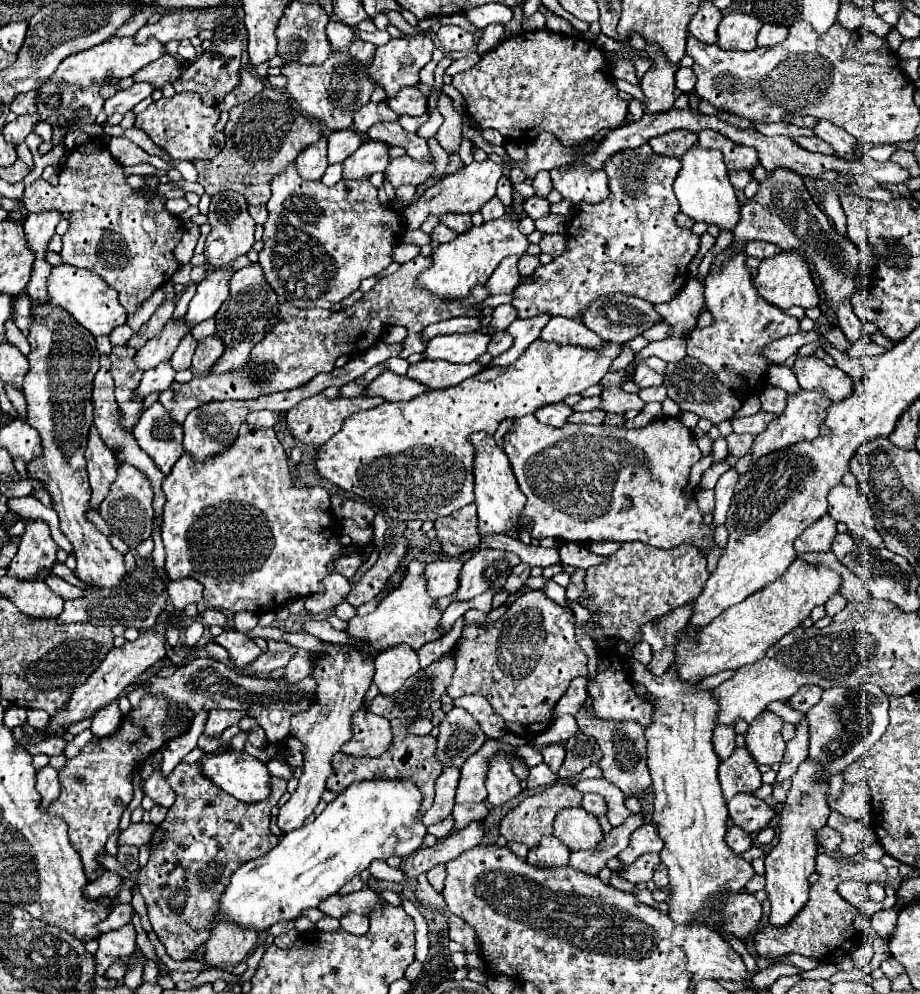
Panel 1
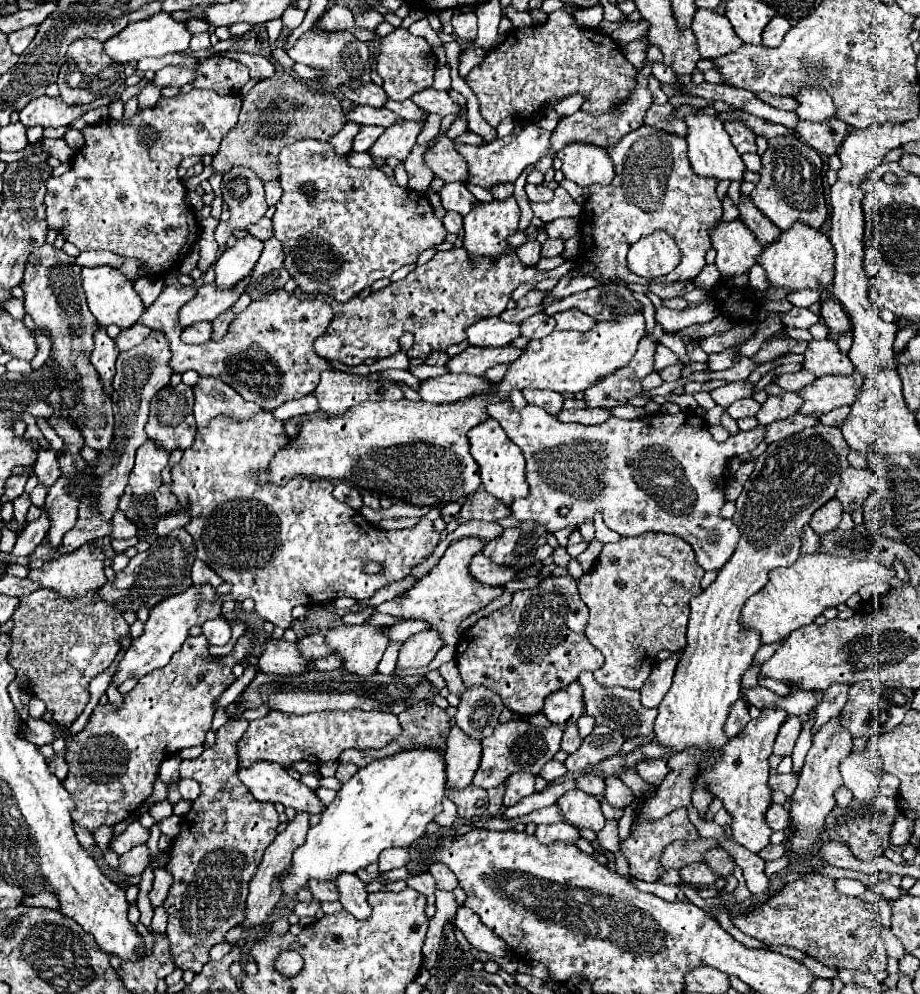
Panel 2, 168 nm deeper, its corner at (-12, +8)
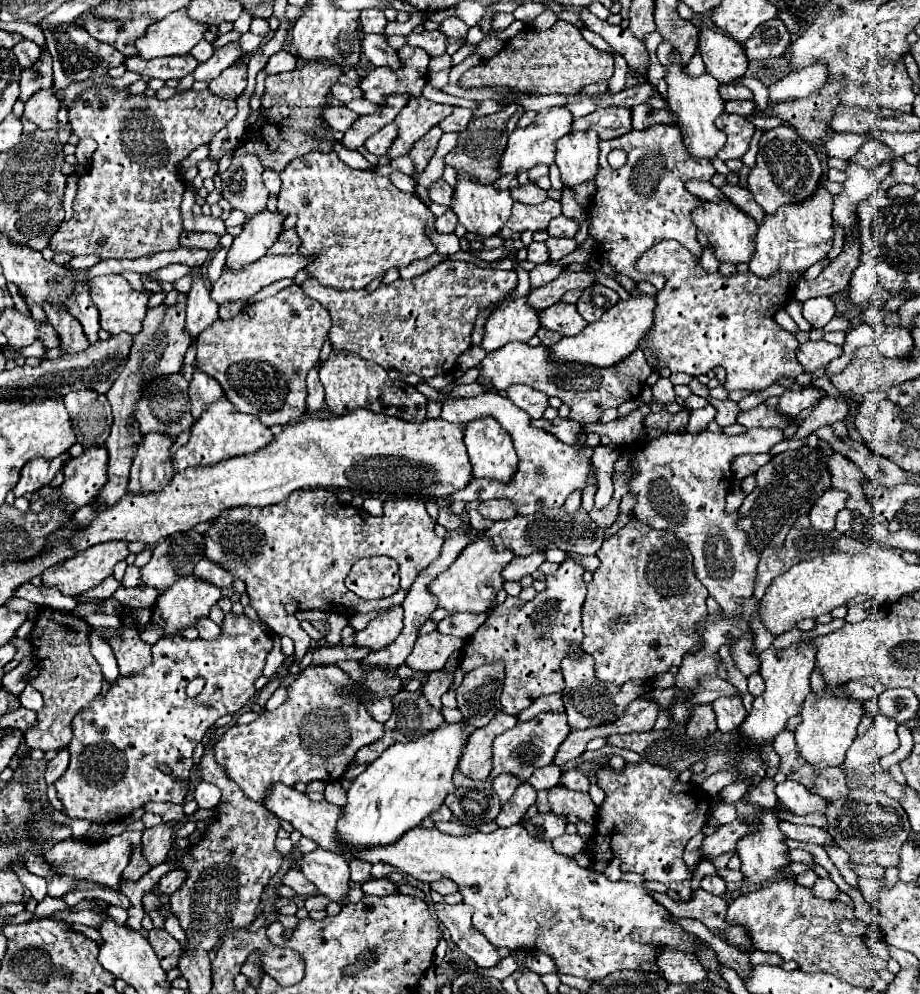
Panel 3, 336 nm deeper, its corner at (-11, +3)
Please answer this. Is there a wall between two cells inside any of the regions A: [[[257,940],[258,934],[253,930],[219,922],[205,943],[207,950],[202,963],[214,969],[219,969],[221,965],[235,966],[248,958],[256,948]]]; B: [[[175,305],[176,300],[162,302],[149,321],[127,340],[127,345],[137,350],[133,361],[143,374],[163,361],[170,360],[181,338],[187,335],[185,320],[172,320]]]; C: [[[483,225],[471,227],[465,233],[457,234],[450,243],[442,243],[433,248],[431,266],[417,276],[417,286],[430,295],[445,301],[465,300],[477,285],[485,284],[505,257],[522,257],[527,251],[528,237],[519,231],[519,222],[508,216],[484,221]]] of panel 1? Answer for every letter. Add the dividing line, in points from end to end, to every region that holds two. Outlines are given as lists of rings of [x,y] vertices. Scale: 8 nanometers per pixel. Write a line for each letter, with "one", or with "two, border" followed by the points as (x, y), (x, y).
A: one
B: two, border (171, 320), (154, 336), (137, 350)
C: one

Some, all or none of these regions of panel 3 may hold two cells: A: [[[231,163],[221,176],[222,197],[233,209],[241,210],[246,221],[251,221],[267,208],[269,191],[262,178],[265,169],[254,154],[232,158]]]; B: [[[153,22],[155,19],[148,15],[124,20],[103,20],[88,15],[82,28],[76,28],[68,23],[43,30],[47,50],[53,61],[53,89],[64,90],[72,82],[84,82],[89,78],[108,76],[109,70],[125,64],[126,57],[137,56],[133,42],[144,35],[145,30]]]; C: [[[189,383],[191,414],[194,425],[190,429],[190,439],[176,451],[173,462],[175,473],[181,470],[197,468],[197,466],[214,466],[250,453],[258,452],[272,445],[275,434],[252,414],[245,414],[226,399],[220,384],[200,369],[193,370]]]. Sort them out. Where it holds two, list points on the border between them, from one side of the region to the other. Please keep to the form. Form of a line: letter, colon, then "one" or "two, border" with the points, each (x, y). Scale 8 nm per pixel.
A: one
B: two, border (83, 26), (94, 37), (110, 43), (126, 56)
C: two, border (225, 399), (219, 399), (212, 403), (194, 421)

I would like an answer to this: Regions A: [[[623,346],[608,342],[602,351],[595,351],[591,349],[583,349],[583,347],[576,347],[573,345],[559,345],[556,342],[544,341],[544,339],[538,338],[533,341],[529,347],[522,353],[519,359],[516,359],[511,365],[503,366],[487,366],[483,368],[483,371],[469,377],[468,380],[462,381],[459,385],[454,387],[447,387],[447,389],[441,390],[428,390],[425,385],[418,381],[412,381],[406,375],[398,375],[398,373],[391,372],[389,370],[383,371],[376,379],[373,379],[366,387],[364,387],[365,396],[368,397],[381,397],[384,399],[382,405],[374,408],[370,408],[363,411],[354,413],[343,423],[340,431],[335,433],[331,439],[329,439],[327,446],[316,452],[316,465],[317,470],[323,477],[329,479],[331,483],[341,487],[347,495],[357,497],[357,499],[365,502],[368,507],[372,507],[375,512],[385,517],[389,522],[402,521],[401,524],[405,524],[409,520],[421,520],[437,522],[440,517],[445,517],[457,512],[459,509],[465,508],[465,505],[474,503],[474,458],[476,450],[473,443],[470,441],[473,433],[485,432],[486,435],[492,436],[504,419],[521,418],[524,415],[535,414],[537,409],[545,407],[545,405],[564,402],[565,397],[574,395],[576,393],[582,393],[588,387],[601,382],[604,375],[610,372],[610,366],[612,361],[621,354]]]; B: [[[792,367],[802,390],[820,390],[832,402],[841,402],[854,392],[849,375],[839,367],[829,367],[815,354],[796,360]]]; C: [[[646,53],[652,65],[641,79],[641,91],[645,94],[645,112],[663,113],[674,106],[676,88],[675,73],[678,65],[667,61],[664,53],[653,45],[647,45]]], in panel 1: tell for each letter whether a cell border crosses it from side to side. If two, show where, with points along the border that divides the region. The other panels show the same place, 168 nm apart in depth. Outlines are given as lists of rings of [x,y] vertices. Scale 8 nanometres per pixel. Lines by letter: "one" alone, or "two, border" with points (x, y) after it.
A: two, border (427, 389), (425, 392), (409, 400), (384, 401)
B: one
C: one

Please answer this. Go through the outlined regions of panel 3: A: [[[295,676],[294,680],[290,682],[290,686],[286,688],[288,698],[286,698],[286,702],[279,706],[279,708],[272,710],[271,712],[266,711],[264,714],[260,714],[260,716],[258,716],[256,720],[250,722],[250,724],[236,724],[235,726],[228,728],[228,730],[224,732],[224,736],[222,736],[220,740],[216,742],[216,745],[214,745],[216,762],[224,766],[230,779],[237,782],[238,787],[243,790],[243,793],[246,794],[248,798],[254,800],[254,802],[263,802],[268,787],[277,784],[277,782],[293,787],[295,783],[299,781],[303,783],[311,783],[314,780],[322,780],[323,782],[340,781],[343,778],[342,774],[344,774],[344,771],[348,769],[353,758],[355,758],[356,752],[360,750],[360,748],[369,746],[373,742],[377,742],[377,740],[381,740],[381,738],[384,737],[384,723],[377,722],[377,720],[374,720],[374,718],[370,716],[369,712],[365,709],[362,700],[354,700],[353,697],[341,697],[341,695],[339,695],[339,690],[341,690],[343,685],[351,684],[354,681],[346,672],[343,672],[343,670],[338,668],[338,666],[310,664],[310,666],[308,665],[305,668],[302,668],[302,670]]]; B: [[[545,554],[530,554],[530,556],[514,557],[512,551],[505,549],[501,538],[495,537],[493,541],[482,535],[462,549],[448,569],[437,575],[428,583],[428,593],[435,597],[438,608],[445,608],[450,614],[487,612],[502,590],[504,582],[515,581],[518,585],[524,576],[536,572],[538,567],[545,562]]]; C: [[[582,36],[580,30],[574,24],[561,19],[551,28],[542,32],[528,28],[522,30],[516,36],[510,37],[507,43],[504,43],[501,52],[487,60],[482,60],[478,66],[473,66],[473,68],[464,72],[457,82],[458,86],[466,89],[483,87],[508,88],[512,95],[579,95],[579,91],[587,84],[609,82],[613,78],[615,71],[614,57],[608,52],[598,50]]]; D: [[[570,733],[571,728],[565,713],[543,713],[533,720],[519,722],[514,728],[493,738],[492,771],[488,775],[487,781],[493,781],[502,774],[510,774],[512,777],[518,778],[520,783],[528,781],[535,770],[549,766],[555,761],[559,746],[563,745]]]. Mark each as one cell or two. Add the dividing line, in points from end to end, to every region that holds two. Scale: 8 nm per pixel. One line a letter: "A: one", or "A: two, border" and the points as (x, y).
A: one
B: two, border (515, 557), (500, 571), (500, 576), (504, 581)
C: one
D: one

